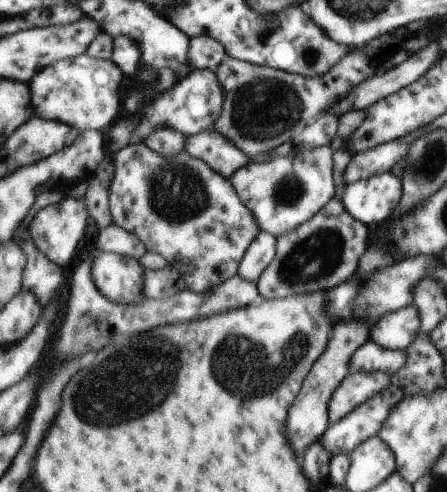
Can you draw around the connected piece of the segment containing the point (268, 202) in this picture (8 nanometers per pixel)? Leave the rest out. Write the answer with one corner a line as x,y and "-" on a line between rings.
293,145
285,157
274,157
266,163
251,161
238,169
232,175
230,182
240,194
246,207
256,217
261,231
277,237
310,221
335,197
333,154
334,151
330,146
308,149

